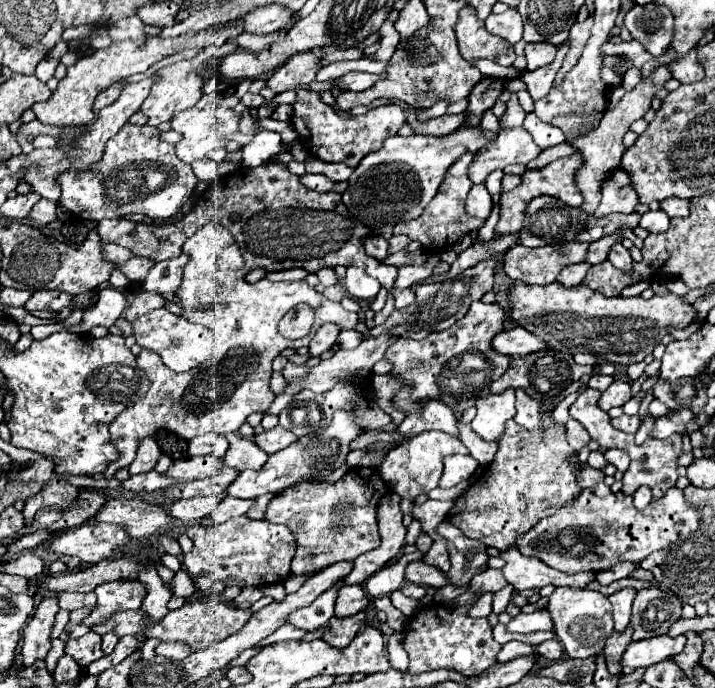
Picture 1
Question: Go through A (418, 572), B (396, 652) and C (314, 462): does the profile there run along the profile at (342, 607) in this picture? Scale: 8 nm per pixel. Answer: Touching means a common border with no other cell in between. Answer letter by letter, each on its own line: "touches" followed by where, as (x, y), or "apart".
A: apart
B: apart
C: apart

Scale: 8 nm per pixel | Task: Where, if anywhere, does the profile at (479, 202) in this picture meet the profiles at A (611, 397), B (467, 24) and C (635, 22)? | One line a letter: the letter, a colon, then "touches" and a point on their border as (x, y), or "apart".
A: apart
B: apart
C: apart

